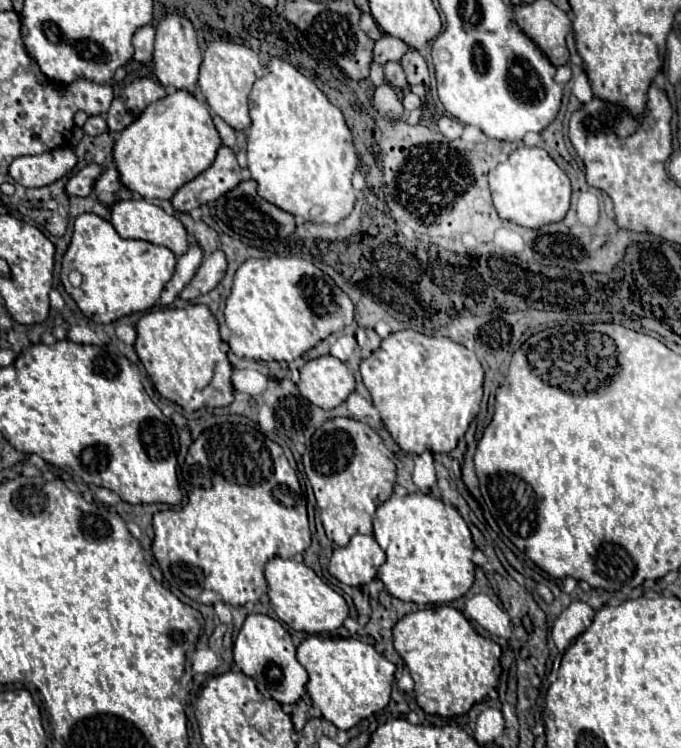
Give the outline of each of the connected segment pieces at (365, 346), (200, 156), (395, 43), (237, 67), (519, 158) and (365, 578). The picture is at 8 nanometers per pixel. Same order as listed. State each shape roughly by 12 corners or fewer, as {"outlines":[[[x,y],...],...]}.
{"outlines":[[[359,328],[356,340],[362,358],[369,357],[381,345],[373,328]],[[175,90],[113,146],[119,182],[169,200],[215,160],[211,112]],[[383,34],[375,42],[373,62],[401,60],[409,50],[403,40]],[[233,42],[205,50],[199,88],[233,130],[251,126],[259,56]],[[519,146],[489,172],[499,218],[561,222],[571,182],[543,148]],[[355,534],[335,548],[329,574],[347,586],[377,576],[385,552]]]}

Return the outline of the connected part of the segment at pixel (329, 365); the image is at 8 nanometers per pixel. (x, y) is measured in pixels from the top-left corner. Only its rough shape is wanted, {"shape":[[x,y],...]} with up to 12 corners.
{"shape":[[335,356],[309,360],[299,392],[323,410],[355,390],[353,370]]}

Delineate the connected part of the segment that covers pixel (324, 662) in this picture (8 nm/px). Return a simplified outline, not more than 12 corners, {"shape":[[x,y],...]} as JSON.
{"shape":[[311,636],[297,660],[339,730],[383,710],[395,664],[361,640]]}

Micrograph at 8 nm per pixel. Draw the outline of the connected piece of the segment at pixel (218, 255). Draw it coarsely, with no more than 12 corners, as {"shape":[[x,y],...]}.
{"shape":[[221,250],[205,258],[179,294],[193,300],[213,290],[227,270]]}

